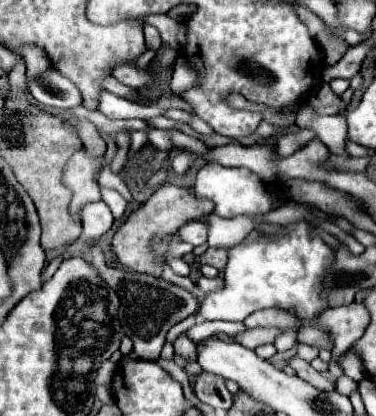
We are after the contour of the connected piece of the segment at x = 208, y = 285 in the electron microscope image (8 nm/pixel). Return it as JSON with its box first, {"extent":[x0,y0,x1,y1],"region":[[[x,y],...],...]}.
{"extent":[198,277,224,295],"region":[[[200,277],[198,279],[198,289],[208,295],[208,293],[214,293],[218,289],[224,287],[224,279],[208,279],[208,277]]]}

